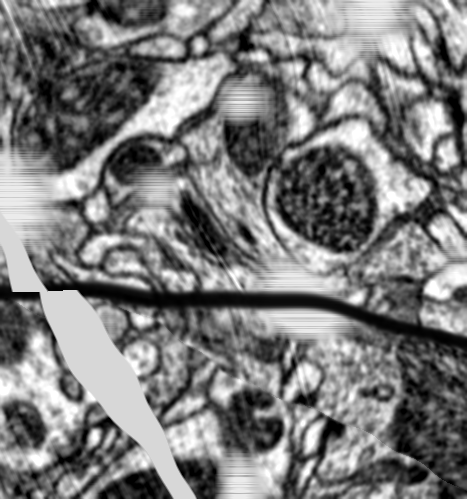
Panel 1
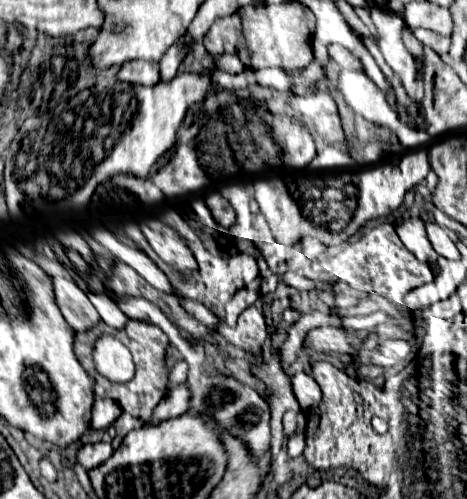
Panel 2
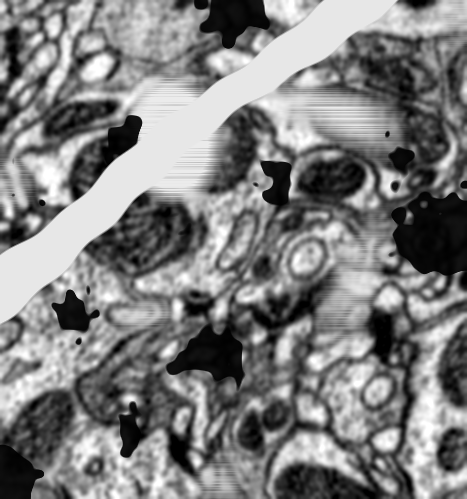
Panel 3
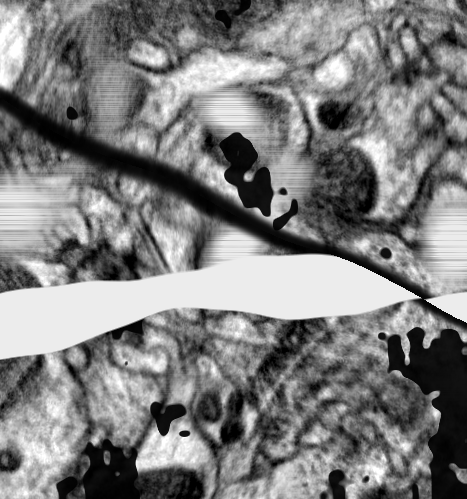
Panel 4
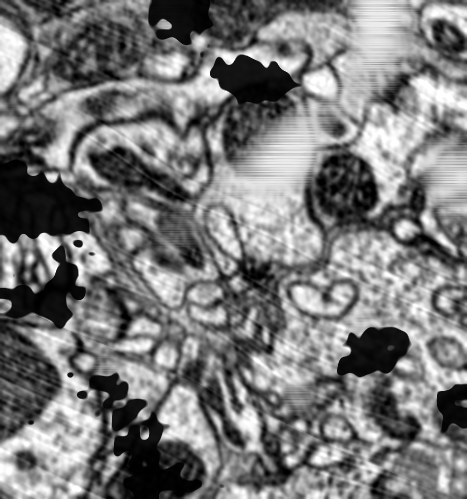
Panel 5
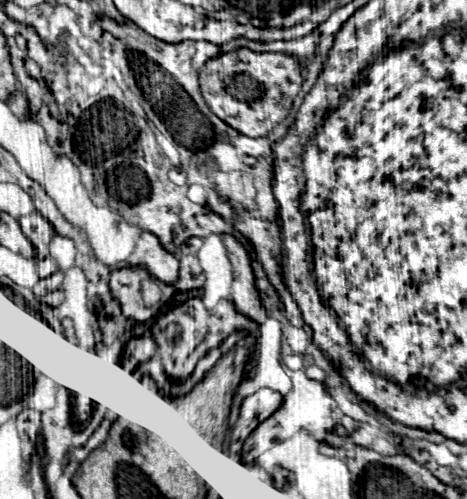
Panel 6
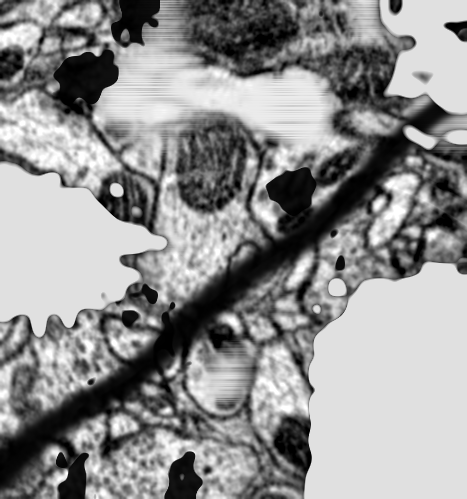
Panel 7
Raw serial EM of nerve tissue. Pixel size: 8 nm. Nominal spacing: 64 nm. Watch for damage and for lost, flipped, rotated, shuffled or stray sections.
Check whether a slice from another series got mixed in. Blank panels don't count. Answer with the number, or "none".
6

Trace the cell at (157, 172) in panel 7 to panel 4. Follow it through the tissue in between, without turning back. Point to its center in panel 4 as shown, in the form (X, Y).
(335, 117)

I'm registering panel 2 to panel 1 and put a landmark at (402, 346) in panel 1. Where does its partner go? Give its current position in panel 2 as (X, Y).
(398, 387)

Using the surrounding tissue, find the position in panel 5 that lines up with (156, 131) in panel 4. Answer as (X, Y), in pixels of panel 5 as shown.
(173, 140)

